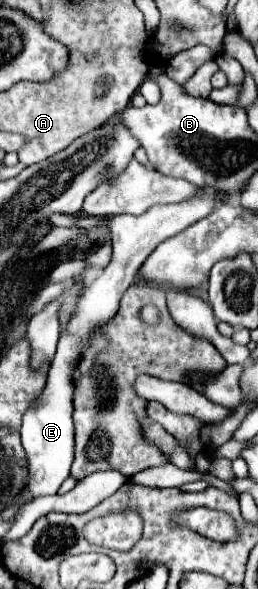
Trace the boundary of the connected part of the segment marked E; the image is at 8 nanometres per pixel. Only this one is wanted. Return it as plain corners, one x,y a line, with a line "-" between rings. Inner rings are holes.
189,199
185,203
175,205
157,205
151,207
145,215
115,215
111,221
107,221
107,227
113,235
113,259
111,263
91,281
87,283
79,305
75,309
73,319
69,321
69,327
65,335
61,335
55,359
49,369
47,385
37,401
25,415
23,415
23,427
21,427
21,439
23,447
27,451
27,463
29,463
29,491
39,495
53,495
61,487
61,483
69,477
69,469
74,460
74,424
71,421
73,413
73,385
71,385
71,373
73,367
87,347
93,331
101,329
103,323
107,323
119,307
121,295
131,285
133,277
137,275
139,267
147,259
147,255
165,239
177,235
179,231
187,229
191,223
207,217
213,211
213,199

